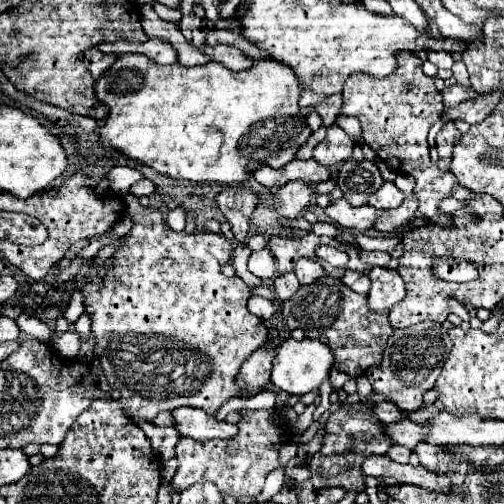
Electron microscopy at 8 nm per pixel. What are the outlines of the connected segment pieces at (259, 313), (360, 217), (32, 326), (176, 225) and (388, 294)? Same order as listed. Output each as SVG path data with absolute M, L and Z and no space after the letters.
M250 297L248 299L248 311L256 317L260 317L262 321L270 319L274 315L274 303L264 299L264 297Z
M344 197L338 199L338 201L330 201L330 205L324 211L332 219L332 223L336 223L338 227L356 229L356 231L370 229L374 219L376 219L374 207L370 207L370 205L352 207Z
M20 315L20 317L16 319L16 323L18 323L20 331L22 331L26 337L38 339L38 341L42 341L42 343L46 343L46 341L50 339L50 335L52 335L52 331L50 331L50 327L48 327L46 323L42 323L40 319L30 317L30 315Z
M184 207L172 209L172 211L168 213L168 217L166 217L166 223L170 225L170 229L182 231L184 225L186 225L186 209L184 209Z
M372 267L368 273L370 277L370 291L368 291L368 307L372 311L390 309L404 297L404 281L394 269L386 267Z

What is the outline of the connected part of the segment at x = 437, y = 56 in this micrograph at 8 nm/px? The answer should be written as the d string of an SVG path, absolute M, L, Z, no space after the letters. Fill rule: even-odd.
M428 51L428 61L432 61L438 69L450 69L454 63L448 51Z

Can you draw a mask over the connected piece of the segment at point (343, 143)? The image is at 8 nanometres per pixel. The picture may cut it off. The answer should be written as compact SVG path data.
M330 125L328 133L326 133L326 139L320 141L314 147L314 155L312 157L320 165L330 167L334 163L346 161L352 155L352 147L354 147L354 141L338 125Z

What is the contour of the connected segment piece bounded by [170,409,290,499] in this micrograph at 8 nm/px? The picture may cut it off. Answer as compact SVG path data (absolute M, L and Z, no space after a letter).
M270 409L270 411L242 411L242 419L238 421L238 433L232 439L214 439L212 443L194 443L194 439L180 439L176 447L176 459L178 459L178 468L170 482L173 490L181 491L181 483L202 483L202 481L212 481L216 483L218 489L222 489L222 495L234 495L234 497L252 497L256 499L262 493L264 479L270 471L280 467L280 447L290 441L290 427L284 423L280 411Z

